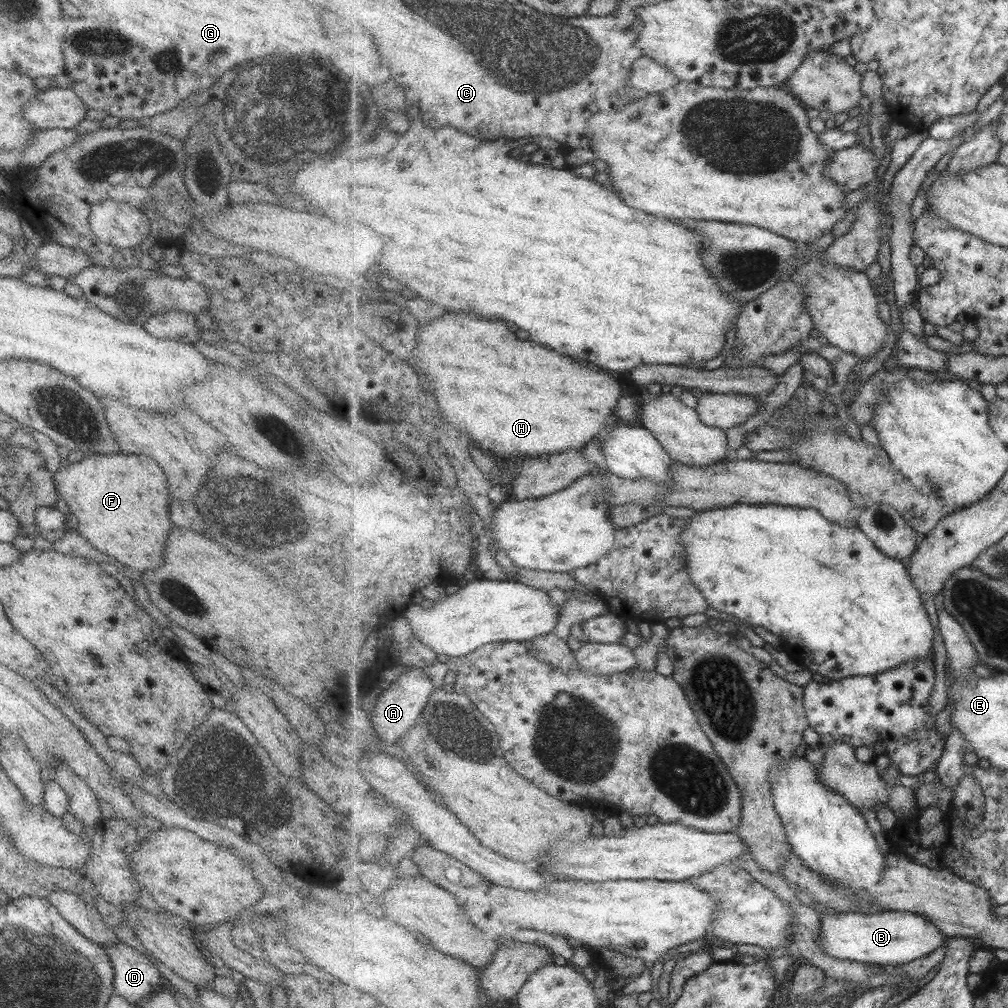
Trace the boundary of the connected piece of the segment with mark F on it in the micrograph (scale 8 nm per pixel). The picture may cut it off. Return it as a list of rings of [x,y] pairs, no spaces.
[[[86,454],[82,460],[59,467],[52,480],[56,493],[77,519],[77,532],[93,548],[125,567],[153,570],[163,564],[163,546],[172,523],[167,510],[171,500],[162,469],[151,457],[139,454]]]

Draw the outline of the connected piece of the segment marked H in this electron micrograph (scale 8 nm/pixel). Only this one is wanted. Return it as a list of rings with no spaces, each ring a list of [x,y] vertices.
[[[446,311],[445,314],[437,318],[433,318],[429,324],[418,324],[417,328],[417,346],[413,348],[413,357],[416,364],[415,370],[424,372],[428,380],[432,382],[433,388],[430,394],[435,398],[439,408],[445,416],[443,421],[447,421],[457,429],[461,429],[465,434],[471,437],[473,444],[478,446],[487,454],[497,454],[501,458],[511,457],[520,454],[527,455],[541,455],[541,454],[555,454],[557,452],[565,452],[569,448],[583,448],[593,441],[599,432],[603,430],[603,426],[607,424],[608,419],[614,420],[615,406],[619,404],[619,396],[623,394],[623,384],[612,376],[604,372],[603,368],[595,365],[579,364],[579,361],[573,361],[569,355],[557,354],[553,349],[549,350],[545,345],[535,343],[531,340],[519,340],[514,333],[514,327],[511,328],[507,322],[503,320],[487,320],[475,314],[457,314],[455,312]]]

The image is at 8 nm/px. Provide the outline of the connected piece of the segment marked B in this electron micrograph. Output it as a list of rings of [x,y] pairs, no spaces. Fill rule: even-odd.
[[[883,911],[873,914],[858,912],[821,915],[822,946],[840,960],[859,961],[897,968],[909,962],[929,957],[941,949],[949,938],[931,919],[915,911]]]

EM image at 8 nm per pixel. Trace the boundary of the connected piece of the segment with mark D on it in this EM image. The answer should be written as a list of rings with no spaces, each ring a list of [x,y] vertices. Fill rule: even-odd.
[[[124,942],[103,944],[102,949],[108,955],[113,968],[114,993],[119,994],[126,1002],[137,1005],[149,994],[157,992],[161,984],[161,975],[150,958],[138,948],[126,946]]]

